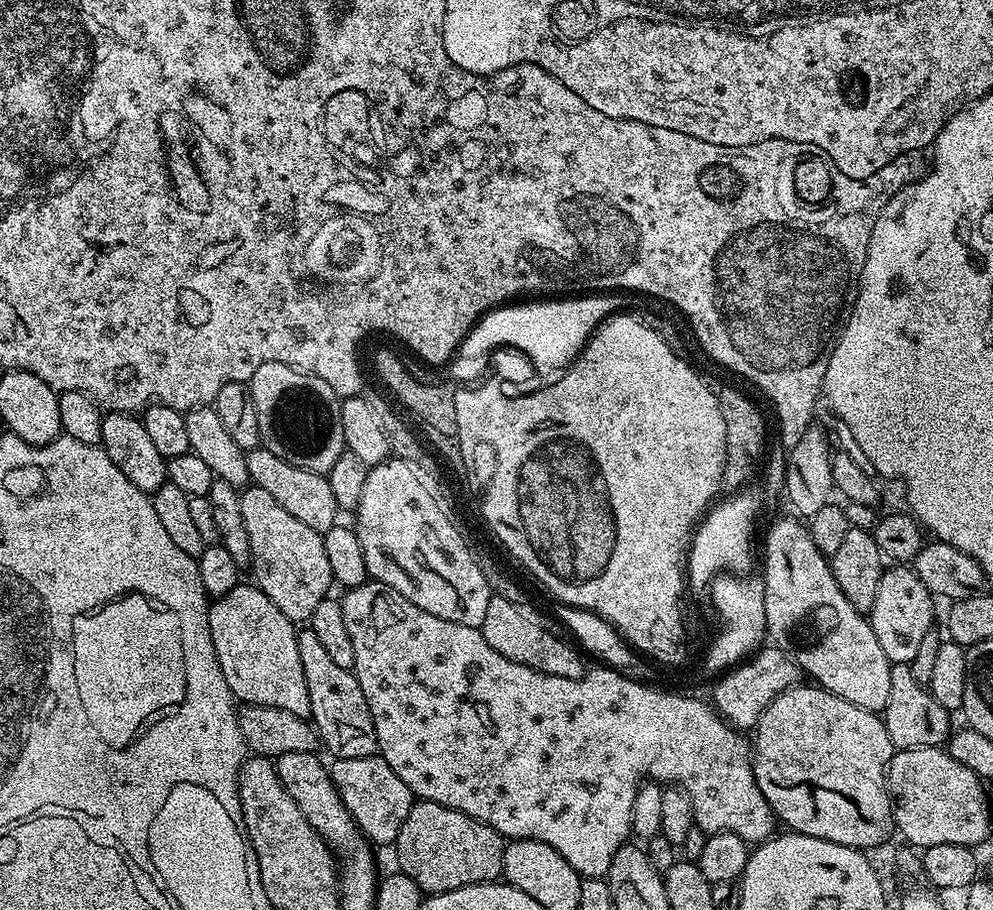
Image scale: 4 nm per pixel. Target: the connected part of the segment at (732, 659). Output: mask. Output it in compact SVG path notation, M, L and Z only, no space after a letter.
M732 572L720 574L711 581L710 595L717 617L723 620L722 634L717 633L705 651L704 668L713 676L743 663L755 655L767 641L765 622L765 586L759 578L740 578Z

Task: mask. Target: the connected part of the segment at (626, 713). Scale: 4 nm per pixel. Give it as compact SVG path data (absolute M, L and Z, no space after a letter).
M369 579L357 588L349 588L340 600L340 620L344 623L344 632L352 643L352 661L350 667L358 678L358 686L362 686L362 694L366 694L366 706L370 706L370 714L374 718L376 731L375 747L378 755L410 786L413 797L441 803L452 807L492 827L498 835L514 840L537 840L546 842L574 866L581 878L590 876L607 877L610 862L616 851L629 839L632 831L630 810L634 806L634 794L642 781L647 778L661 786L679 786L688 793L692 807L692 819L695 827L705 834L714 832L733 832L738 834L750 846L764 843L773 835L774 817L772 808L766 802L762 790L758 790L758 782L752 769L752 754L749 741L743 740L741 733L733 728L711 703L703 704L692 696L679 696L676 692L659 692L656 688L647 688L648 684L639 679L629 678L619 671L607 666L598 666L585 671L582 678L558 678L554 674L542 674L530 666L522 666L522 662L510 662L510 658L502 658L490 642L486 642L483 631L470 626L462 626L458 622L446 622L446 618L438 618L434 614L426 614L414 602L410 602L398 590Z

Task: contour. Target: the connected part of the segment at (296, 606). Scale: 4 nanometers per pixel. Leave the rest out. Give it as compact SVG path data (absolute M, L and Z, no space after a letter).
M248 486L239 495L255 587L263 590L286 618L294 622L310 619L319 610L328 587L334 584L332 558L325 537L290 514L267 490Z

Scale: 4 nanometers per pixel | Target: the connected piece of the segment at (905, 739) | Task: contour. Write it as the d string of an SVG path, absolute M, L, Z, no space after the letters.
M893 664L890 672L890 697L882 713L887 734L895 749L912 749L924 747L939 747L943 745L952 732L950 726L951 713L938 704L929 689L918 682L912 666Z

